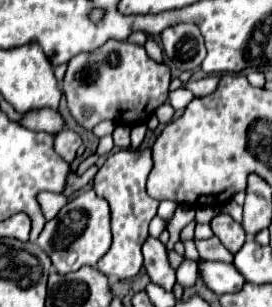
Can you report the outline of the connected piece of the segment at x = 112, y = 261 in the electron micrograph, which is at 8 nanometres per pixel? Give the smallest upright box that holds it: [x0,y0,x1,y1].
[95,150,159,280]

